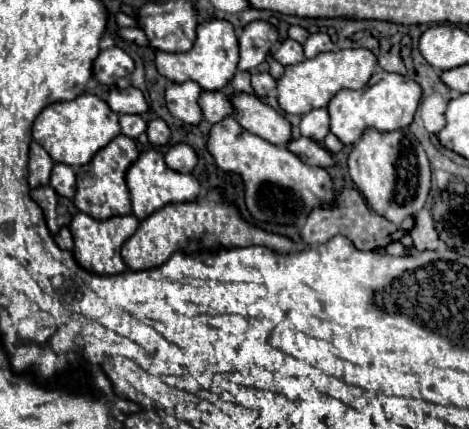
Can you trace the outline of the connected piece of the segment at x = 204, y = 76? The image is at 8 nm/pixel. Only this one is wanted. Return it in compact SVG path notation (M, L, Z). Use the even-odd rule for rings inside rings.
M212 20L212 22L200 24L196 44L190 52L182 52L182 54L156 52L156 66L164 78L176 84L192 80L200 84L202 90L208 90L208 92L226 88L236 72L236 64L238 64L238 40L232 24L226 20Z

